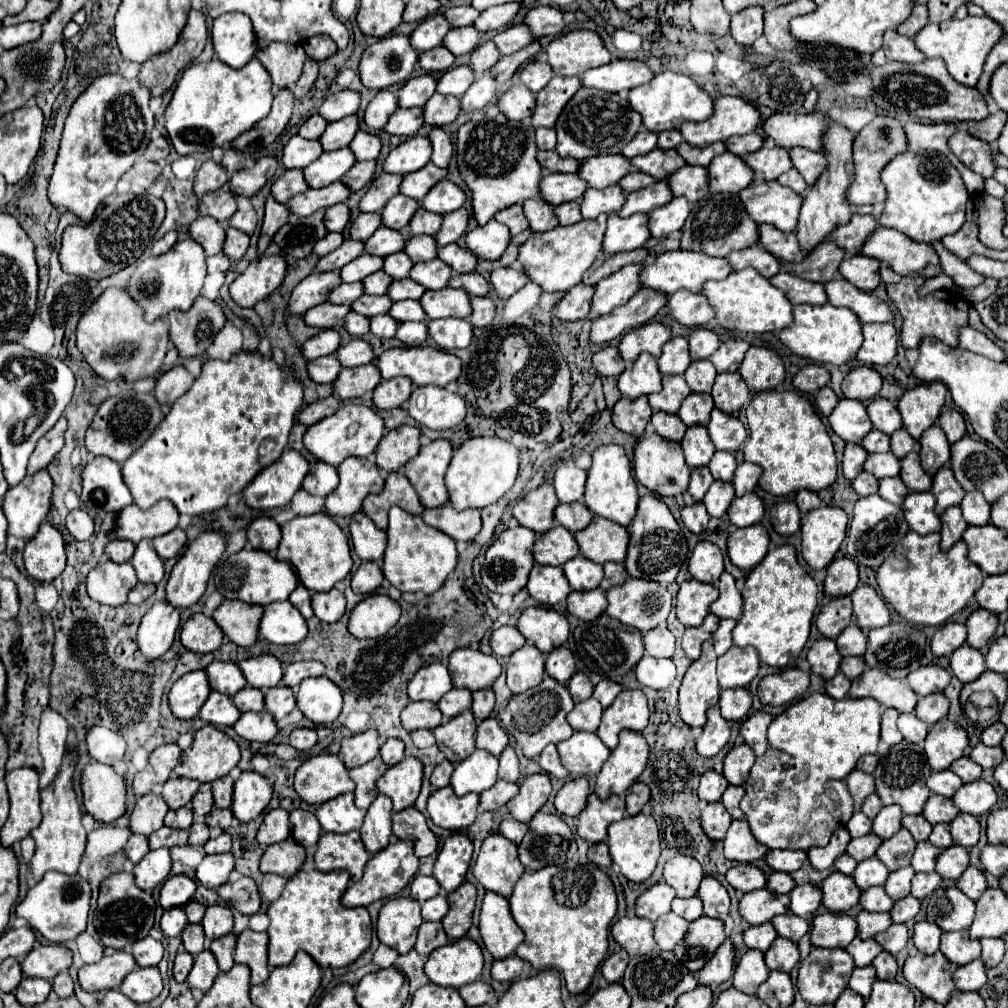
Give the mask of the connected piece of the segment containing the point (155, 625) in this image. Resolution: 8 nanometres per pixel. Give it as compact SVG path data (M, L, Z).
M157 602L141 620L137 632L137 646L147 662L159 660L173 644L181 624L181 612L169 608L165 602Z

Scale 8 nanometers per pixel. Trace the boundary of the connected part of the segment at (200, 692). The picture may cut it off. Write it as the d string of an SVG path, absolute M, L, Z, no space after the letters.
M195 670L185 676L181 676L169 692L169 710L179 720L191 720L197 718L199 708L203 706L205 698L209 696L209 680L205 676L205 670Z

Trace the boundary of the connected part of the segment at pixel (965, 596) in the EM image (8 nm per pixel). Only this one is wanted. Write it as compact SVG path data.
M909 532L877 572L877 584L885 602L891 604L907 622L919 626L945 624L953 614L967 606L983 580L985 574L967 558L967 544L963 540L959 540L949 552L943 552L939 548L939 534L921 536L917 532Z

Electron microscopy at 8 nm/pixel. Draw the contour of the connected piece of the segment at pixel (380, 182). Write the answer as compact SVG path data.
M379 174L371 180L365 196L359 202L361 212L379 212L387 200L395 194L399 194L399 184L403 176L393 176L393 174Z

